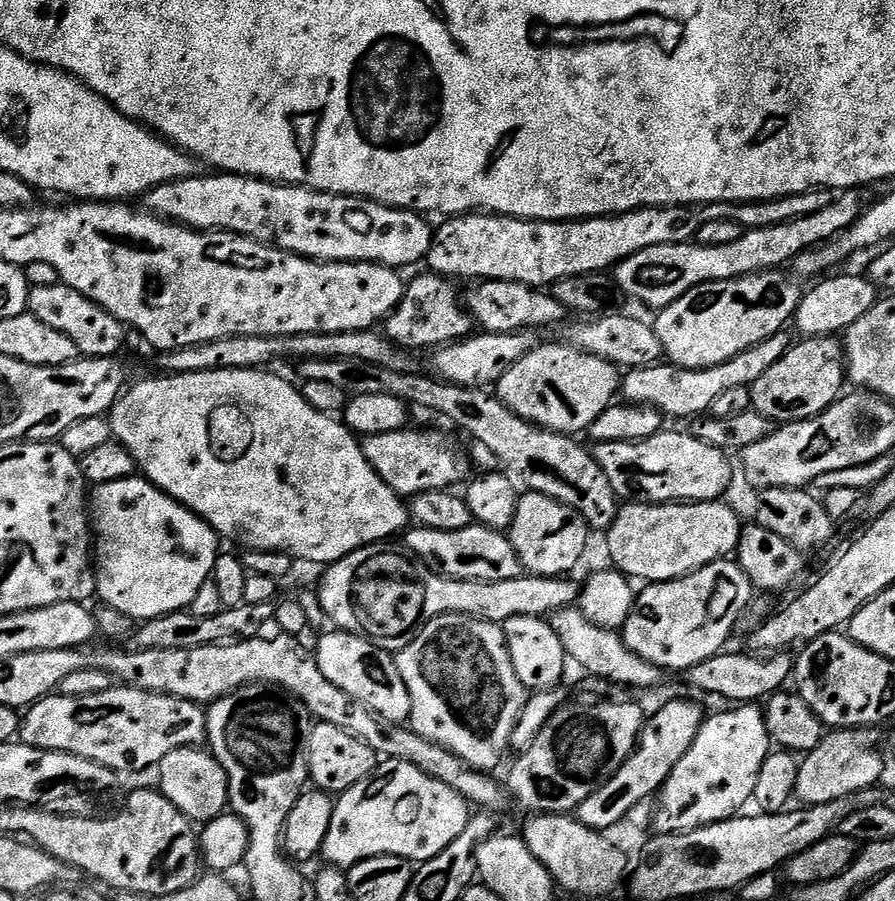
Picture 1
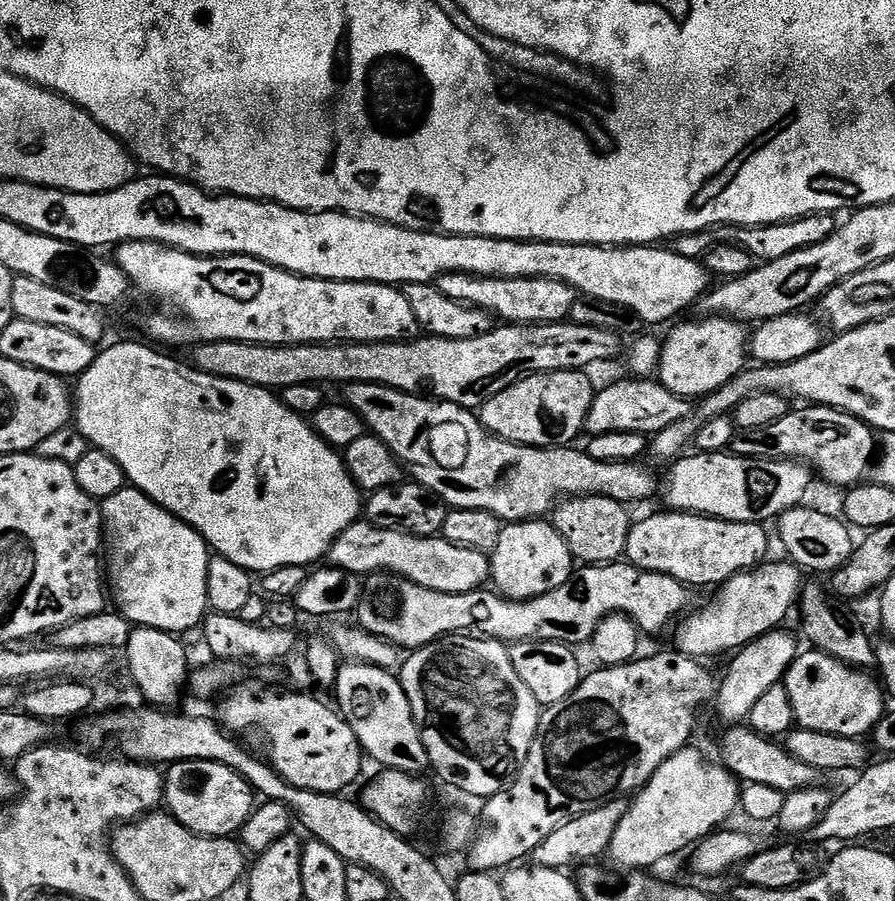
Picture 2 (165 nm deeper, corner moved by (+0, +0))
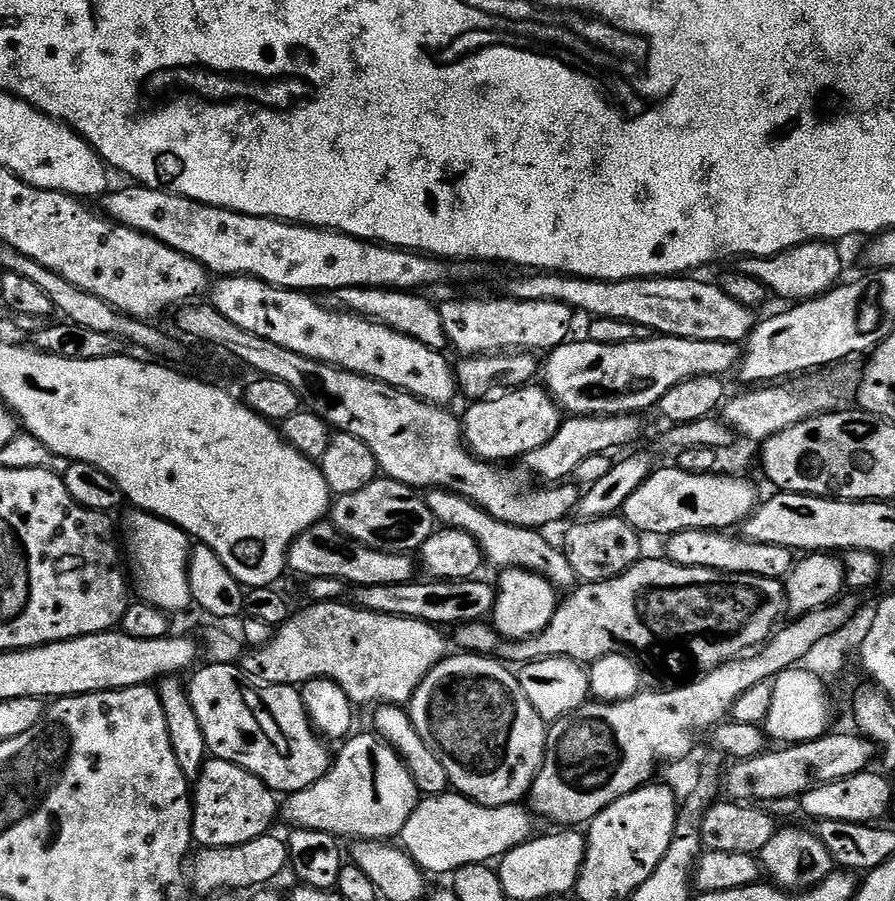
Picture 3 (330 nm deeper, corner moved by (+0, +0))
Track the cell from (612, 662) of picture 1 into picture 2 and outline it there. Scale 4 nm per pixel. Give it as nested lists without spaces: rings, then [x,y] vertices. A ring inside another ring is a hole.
[[[732,726],[722,740],[723,767],[733,776],[746,784],[768,785],[782,793],[798,792],[812,787],[823,787],[828,774],[806,763],[798,762],[791,754],[775,741],[756,734],[746,726]]]

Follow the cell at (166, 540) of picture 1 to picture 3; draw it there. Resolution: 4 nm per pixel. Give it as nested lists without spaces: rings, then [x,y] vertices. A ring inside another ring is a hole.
[[[132,510],[122,524],[122,544],[126,549],[126,564],[130,569],[130,580],[140,591],[139,599],[153,604],[163,612],[175,614],[193,607],[188,581],[188,557],[190,537],[177,524],[170,523],[150,512]]]

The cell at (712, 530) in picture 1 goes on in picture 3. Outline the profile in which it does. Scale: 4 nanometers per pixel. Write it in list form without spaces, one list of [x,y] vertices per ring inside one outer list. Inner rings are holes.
[[[709,529],[677,532],[667,541],[667,559],[691,568],[716,569],[724,573],[754,574],[774,579],[785,579],[795,564],[793,549],[773,544],[758,544],[742,538]]]

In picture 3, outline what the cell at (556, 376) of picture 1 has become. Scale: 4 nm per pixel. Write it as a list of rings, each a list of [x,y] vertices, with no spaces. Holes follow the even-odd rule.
[[[543,387],[513,388],[497,396],[497,400],[481,398],[469,403],[468,413],[462,416],[464,442],[473,456],[489,462],[519,461],[530,450],[546,446],[560,429],[562,409]]]

